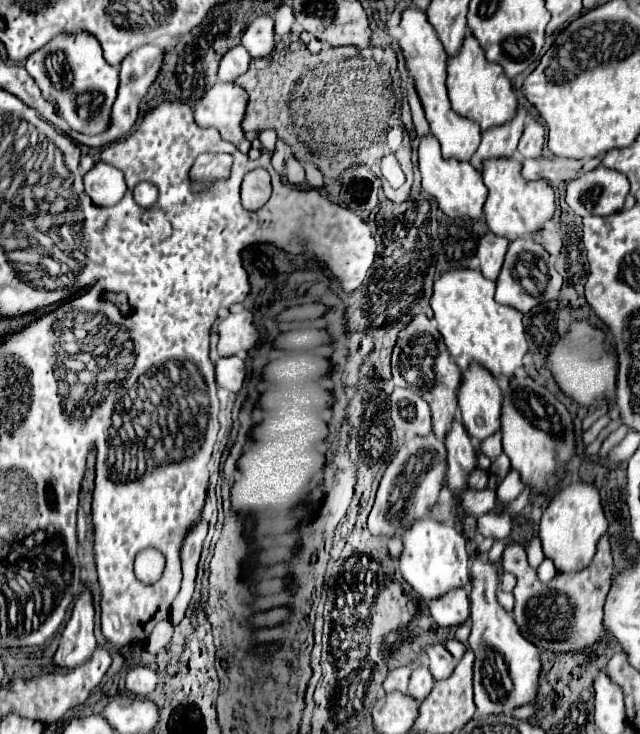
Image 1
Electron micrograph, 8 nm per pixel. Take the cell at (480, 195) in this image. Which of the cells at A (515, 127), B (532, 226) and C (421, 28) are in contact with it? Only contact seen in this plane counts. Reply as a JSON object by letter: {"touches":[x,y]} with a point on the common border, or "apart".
{"A":{"touches":[474,168]},"B":{"touches":[487,195]},"C":{"touches":[441,153]}}

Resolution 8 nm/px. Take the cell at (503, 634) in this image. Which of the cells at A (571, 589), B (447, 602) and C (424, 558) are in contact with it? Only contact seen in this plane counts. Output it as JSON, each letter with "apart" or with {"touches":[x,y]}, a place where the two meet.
{"A":{"touches":[522,635]},"B":{"touches":[470,607]},"C":{"touches":[469,560]}}

